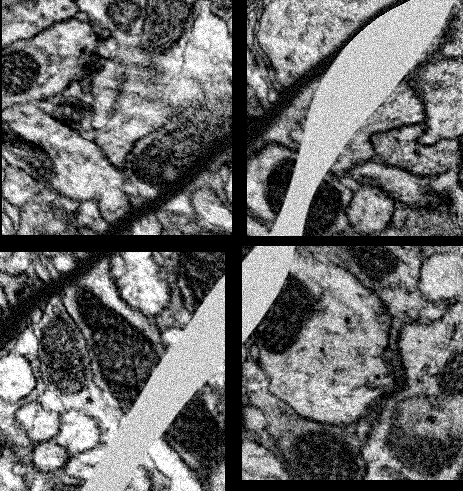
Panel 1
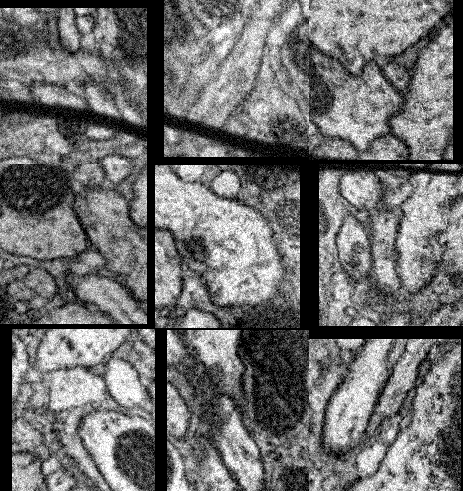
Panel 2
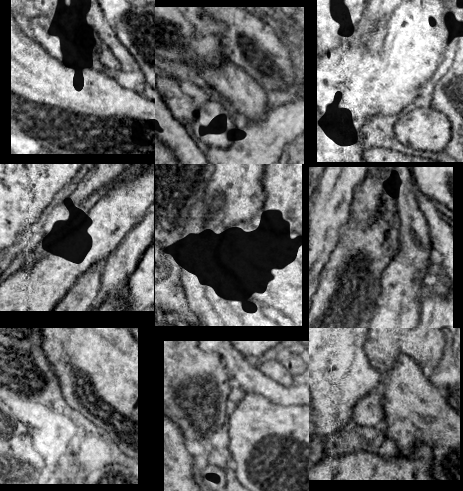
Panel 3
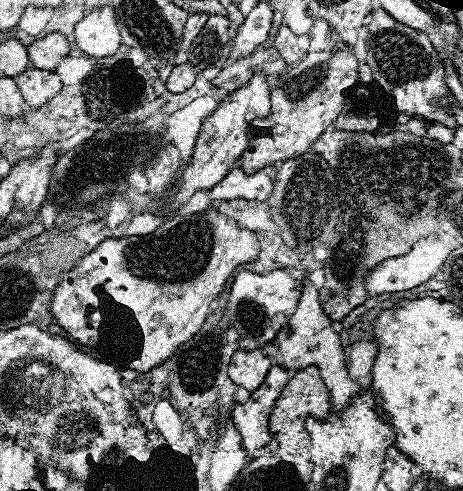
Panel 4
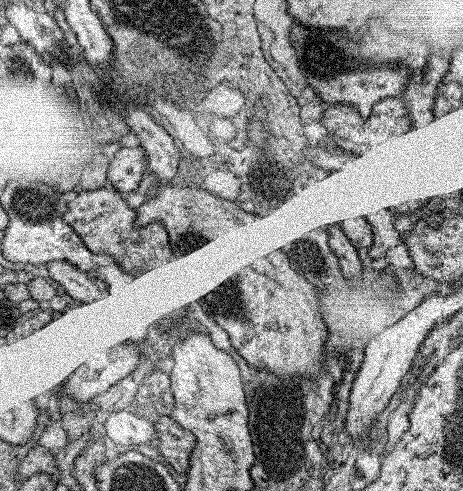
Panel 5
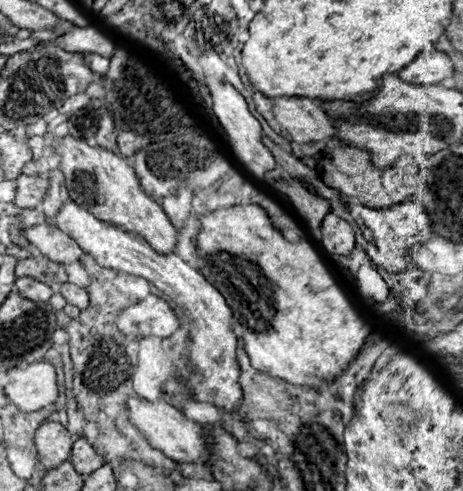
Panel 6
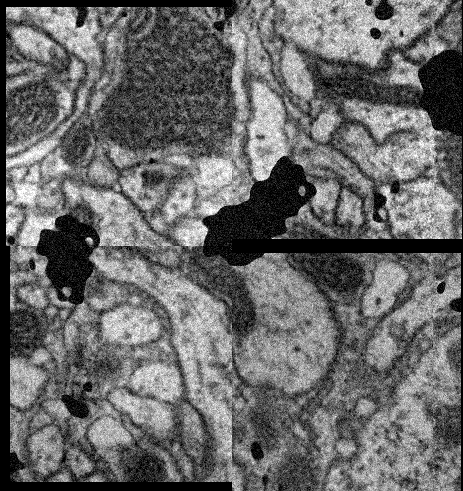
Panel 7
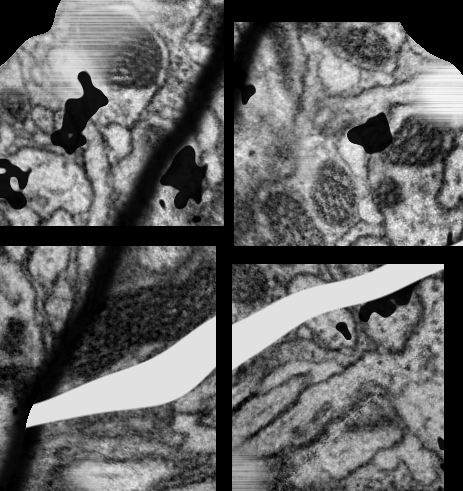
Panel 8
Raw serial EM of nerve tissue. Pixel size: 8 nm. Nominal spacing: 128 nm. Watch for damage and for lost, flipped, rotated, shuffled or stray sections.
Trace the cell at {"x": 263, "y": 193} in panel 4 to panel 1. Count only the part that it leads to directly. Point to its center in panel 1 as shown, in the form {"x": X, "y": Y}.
{"x": 143, "y": 289}

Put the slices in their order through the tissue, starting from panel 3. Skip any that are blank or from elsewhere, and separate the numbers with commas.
3, 8, 2, 5, 7, 6, 4, 1

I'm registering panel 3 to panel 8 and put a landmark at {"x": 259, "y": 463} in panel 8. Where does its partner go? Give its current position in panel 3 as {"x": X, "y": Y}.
{"x": 62, "y": 293}

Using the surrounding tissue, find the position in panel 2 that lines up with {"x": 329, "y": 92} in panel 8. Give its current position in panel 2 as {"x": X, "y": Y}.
{"x": 213, "y": 58}

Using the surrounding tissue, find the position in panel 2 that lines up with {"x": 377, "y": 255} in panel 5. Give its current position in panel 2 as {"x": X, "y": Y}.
{"x": 382, "y": 225}

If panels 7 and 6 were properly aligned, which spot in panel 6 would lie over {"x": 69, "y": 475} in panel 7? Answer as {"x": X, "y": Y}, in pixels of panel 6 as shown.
{"x": 66, "y": 479}

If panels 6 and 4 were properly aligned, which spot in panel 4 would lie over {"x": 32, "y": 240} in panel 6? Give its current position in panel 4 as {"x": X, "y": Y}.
{"x": 241, "y": 31}

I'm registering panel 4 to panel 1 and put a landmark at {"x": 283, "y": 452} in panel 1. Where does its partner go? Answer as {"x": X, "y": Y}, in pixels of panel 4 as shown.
{"x": 11, "y": 263}

